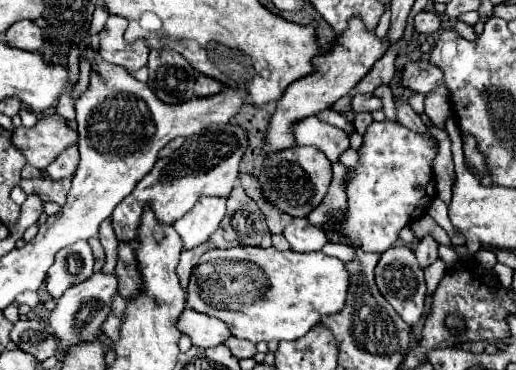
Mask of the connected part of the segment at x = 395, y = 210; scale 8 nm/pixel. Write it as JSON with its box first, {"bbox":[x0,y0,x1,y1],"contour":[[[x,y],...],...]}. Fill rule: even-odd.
{"bbox":[333,121,437,253],"contour":[[[391,121],[371,123],[363,139],[361,163],[355,167],[355,179],[347,183],[349,213],[341,223],[341,231],[333,233],[333,239],[359,241],[363,251],[383,253],[397,243],[399,231],[419,219],[435,199],[431,167],[437,155],[437,141],[427,135],[415,135],[401,123]]]}

